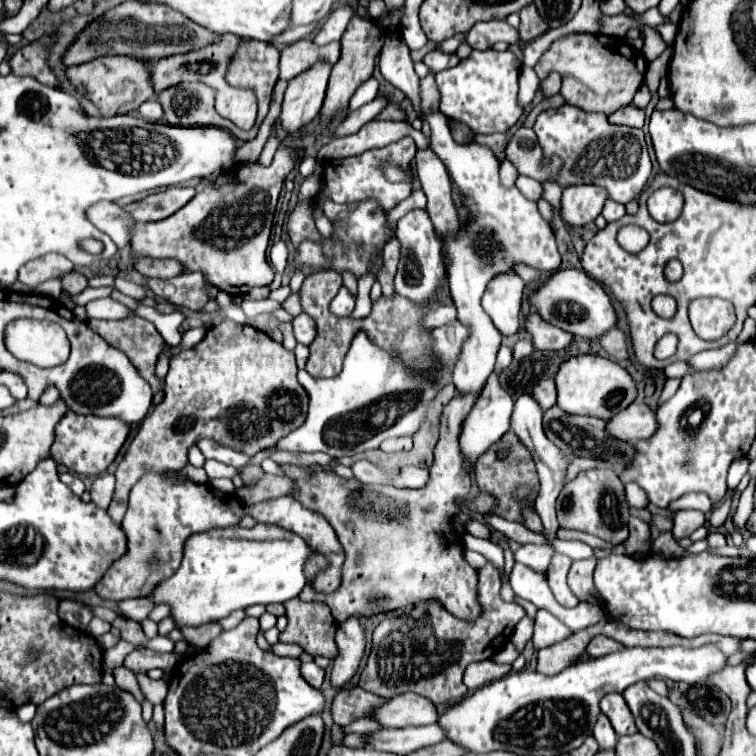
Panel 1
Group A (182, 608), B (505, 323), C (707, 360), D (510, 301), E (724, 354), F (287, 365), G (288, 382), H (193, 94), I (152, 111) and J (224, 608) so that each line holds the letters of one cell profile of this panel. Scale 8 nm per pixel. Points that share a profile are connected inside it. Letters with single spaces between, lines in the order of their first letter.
A J
B D
C E
F G
H
I

